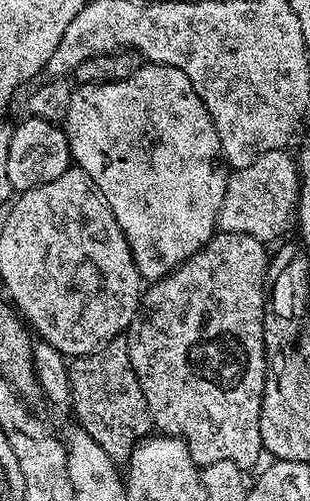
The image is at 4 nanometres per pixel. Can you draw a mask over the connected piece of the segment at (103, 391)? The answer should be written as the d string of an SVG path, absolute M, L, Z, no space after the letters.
M128 339L112 340L103 347L96 348L91 354L76 357L69 364L69 398L71 409L73 408L74 414L77 415L76 423L84 432L91 434L91 438L95 438L95 442L99 442L103 450L107 450L114 462L124 461L129 453L150 435L151 421L147 398L143 398L139 378L131 366Z

